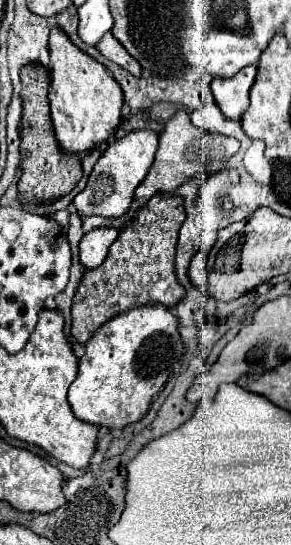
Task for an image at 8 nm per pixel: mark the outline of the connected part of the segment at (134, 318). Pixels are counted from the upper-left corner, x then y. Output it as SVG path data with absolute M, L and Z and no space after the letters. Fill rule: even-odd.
M145 304L129 312L117 314L115 318L105 322L85 344L85 354L79 358L77 378L69 386L69 394L67 394L73 414L83 422L95 426L107 426L107 428L123 428L127 424L141 420L149 410L153 396L163 388L167 378L173 374L171 368L179 364L183 352L185 352L185 344L179 336L179 320L167 306Z

